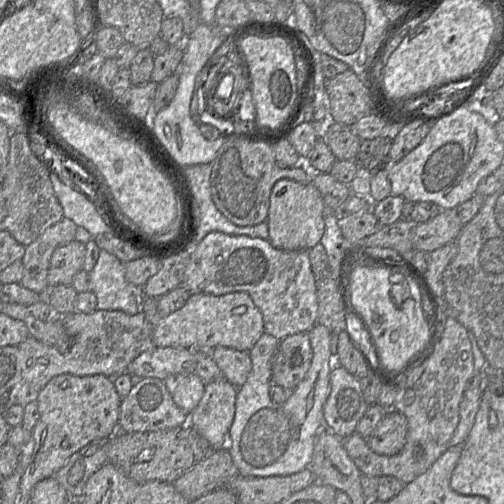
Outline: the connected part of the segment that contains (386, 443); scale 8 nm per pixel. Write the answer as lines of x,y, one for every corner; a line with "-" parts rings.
397,410
388,412
367,436
368,446
377,454
392,456
405,445
408,423
405,415

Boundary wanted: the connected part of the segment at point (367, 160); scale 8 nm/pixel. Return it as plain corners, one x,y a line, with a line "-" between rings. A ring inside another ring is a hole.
377,137
361,140
360,147
355,158
358,167
369,170
373,175
382,170
388,170
390,165
390,149
393,139

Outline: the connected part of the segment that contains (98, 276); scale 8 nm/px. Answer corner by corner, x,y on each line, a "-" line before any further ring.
100,249
98,260
90,271
90,291
97,298
97,309
118,310
137,314
142,307
140,289
131,286
124,272
124,264
117,257

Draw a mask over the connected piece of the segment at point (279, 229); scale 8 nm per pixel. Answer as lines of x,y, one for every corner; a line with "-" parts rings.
280,179
271,191
268,211
269,241
273,247
286,251
309,251
325,231
327,209
319,190
314,184
302,184
291,179

